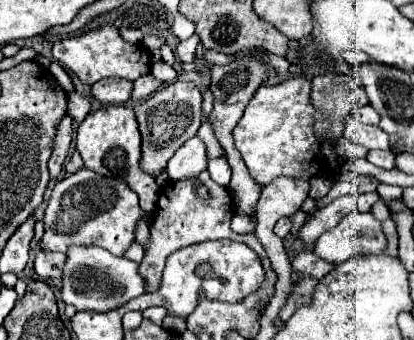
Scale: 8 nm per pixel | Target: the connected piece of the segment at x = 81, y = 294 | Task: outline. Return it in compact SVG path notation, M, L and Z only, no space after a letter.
M72 247L66 255L62 301L74 305L78 311L110 311L144 293L144 281L138 275L138 265L134 261L116 257L102 247Z

